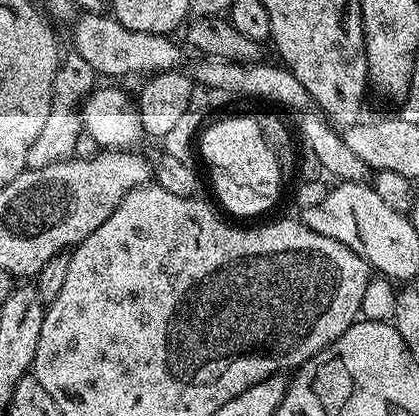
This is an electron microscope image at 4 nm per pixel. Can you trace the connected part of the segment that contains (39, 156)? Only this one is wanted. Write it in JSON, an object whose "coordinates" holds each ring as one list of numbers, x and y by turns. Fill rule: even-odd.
{"coordinates":[[77,53,64,54,62,56,59,72,53,85,53,101,49,109,49,118,45,121,45,126,41,129,41,137,33,141,33,149,29,149,28,167,44,167,60,163,72,158,79,147,79,135,84,134,82,106,84,99,96,90,97,76,93,65,85,61]]}

